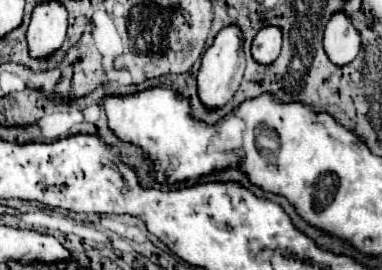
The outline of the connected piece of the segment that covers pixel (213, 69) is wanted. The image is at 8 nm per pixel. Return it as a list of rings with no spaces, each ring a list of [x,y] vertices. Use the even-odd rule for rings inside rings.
[[[230,25],[230,27],[222,29],[216,35],[214,45],[202,57],[202,67],[200,67],[198,77],[196,77],[200,101],[208,109],[224,107],[234,97],[234,93],[236,93],[236,89],[238,89],[240,81],[242,81],[244,67],[246,67],[246,61],[244,61],[244,49],[242,49],[242,33],[238,33],[236,25]]]

